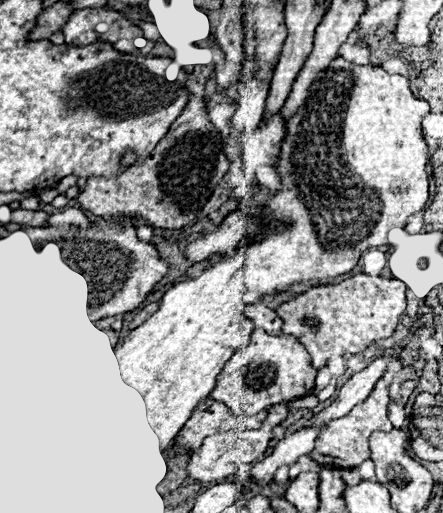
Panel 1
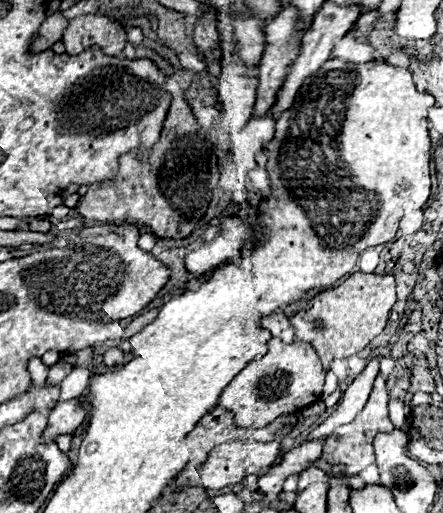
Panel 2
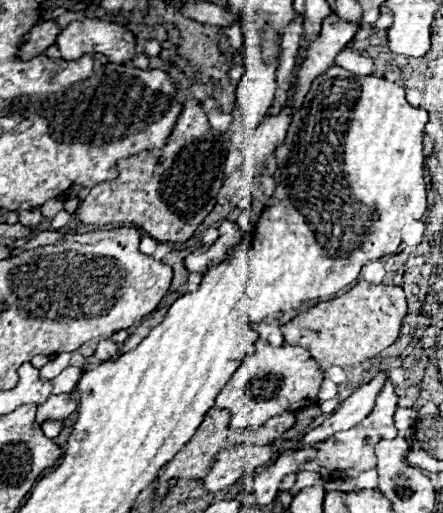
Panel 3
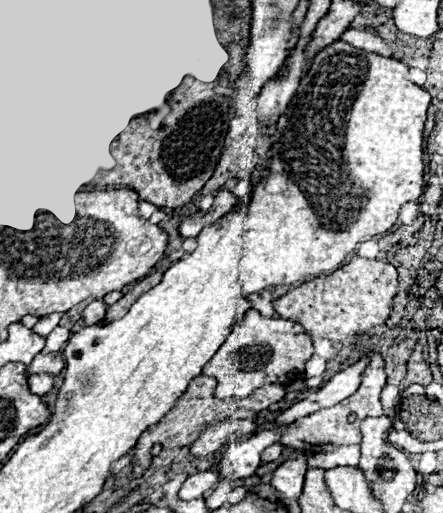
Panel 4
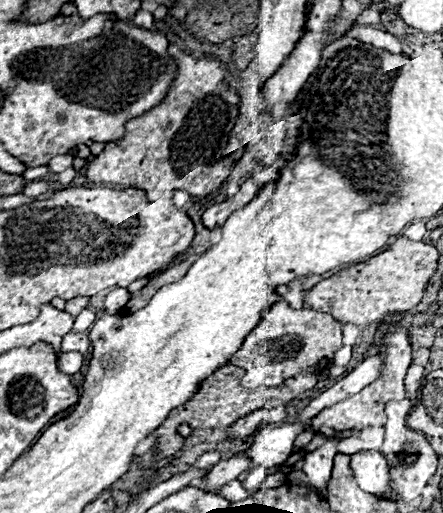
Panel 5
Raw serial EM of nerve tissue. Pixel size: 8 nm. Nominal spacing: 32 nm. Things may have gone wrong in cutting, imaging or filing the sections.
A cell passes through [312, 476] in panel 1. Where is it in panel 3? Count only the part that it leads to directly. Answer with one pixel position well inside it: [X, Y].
[308, 505]

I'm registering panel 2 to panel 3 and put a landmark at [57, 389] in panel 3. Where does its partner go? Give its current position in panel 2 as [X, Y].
[67, 393]

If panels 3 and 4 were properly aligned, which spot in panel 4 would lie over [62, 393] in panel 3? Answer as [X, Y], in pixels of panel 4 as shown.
[51, 352]

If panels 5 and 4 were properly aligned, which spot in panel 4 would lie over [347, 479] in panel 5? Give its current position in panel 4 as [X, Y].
[319, 495]

